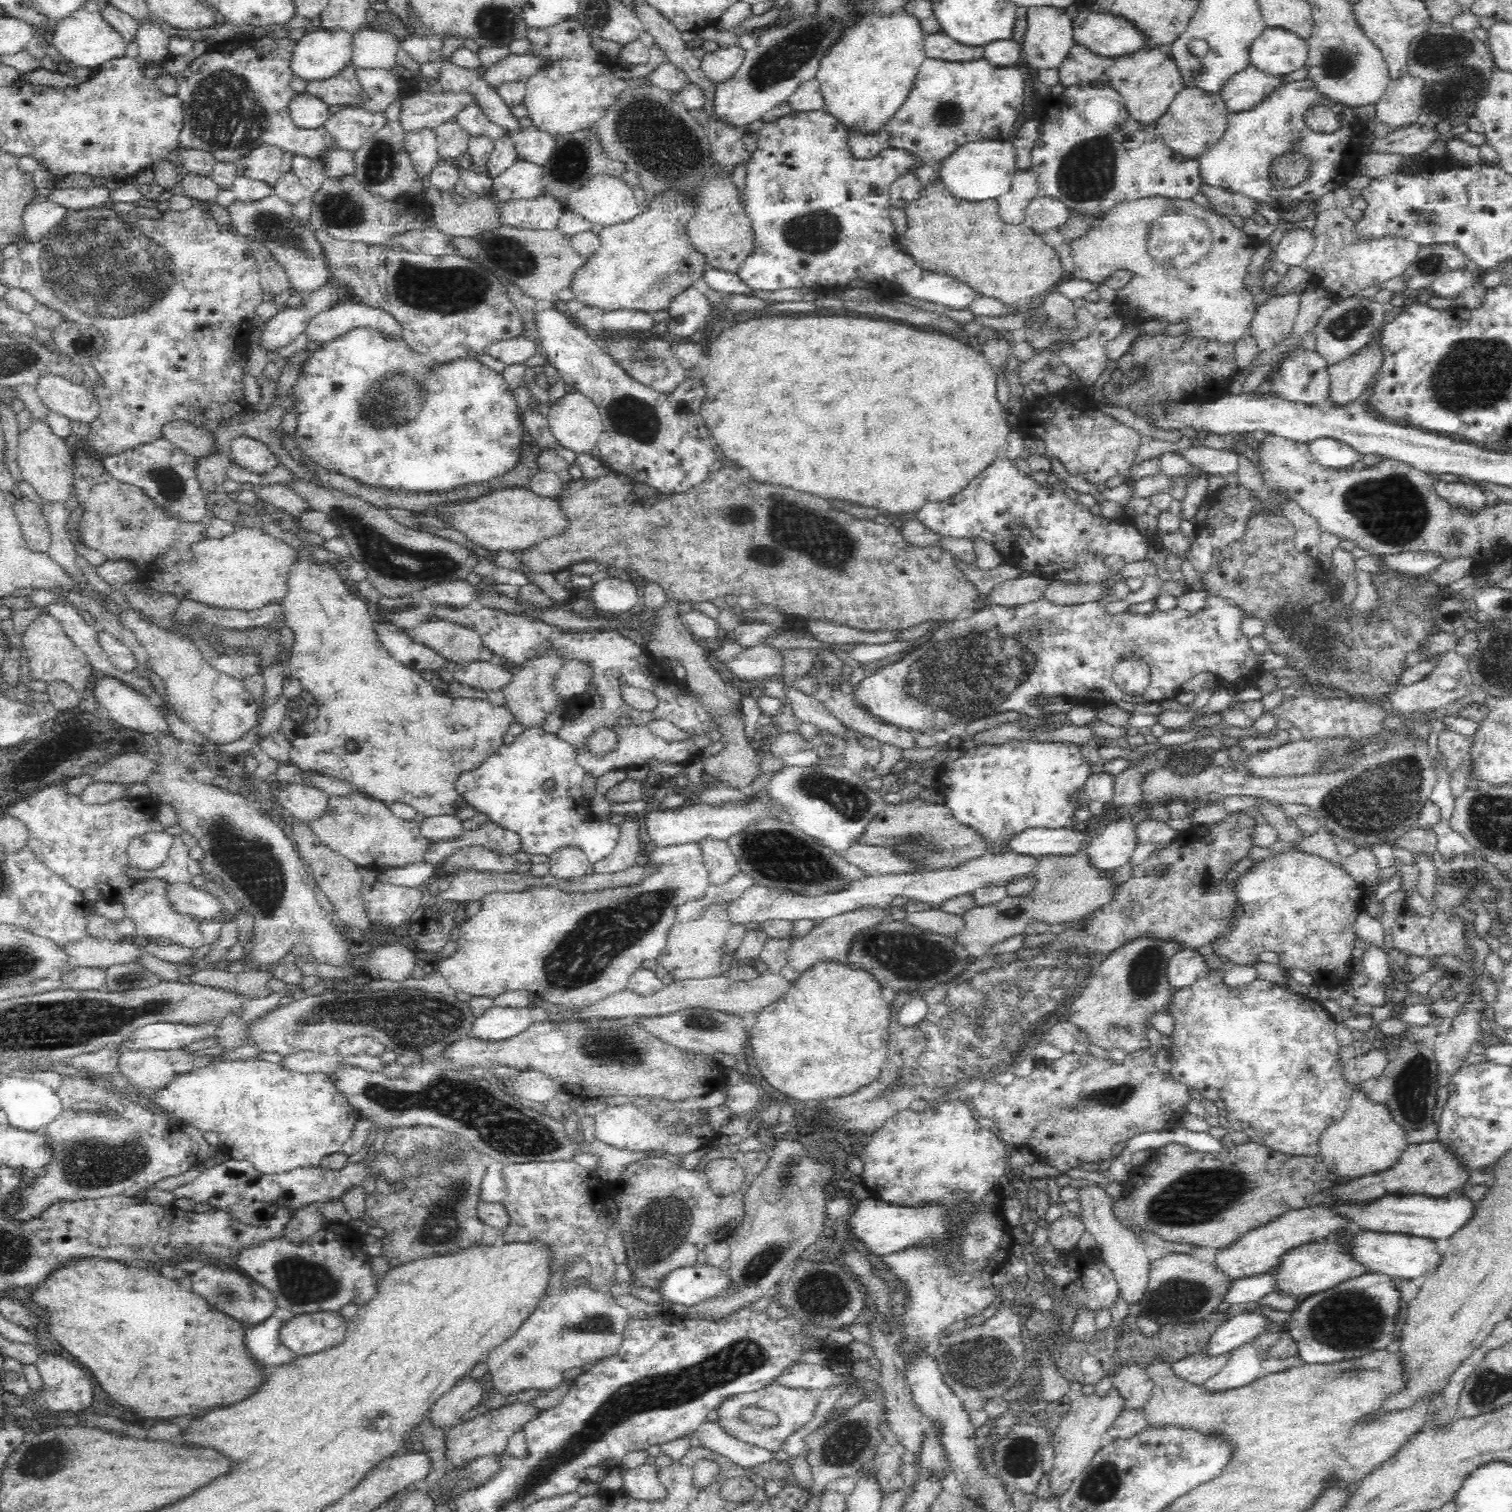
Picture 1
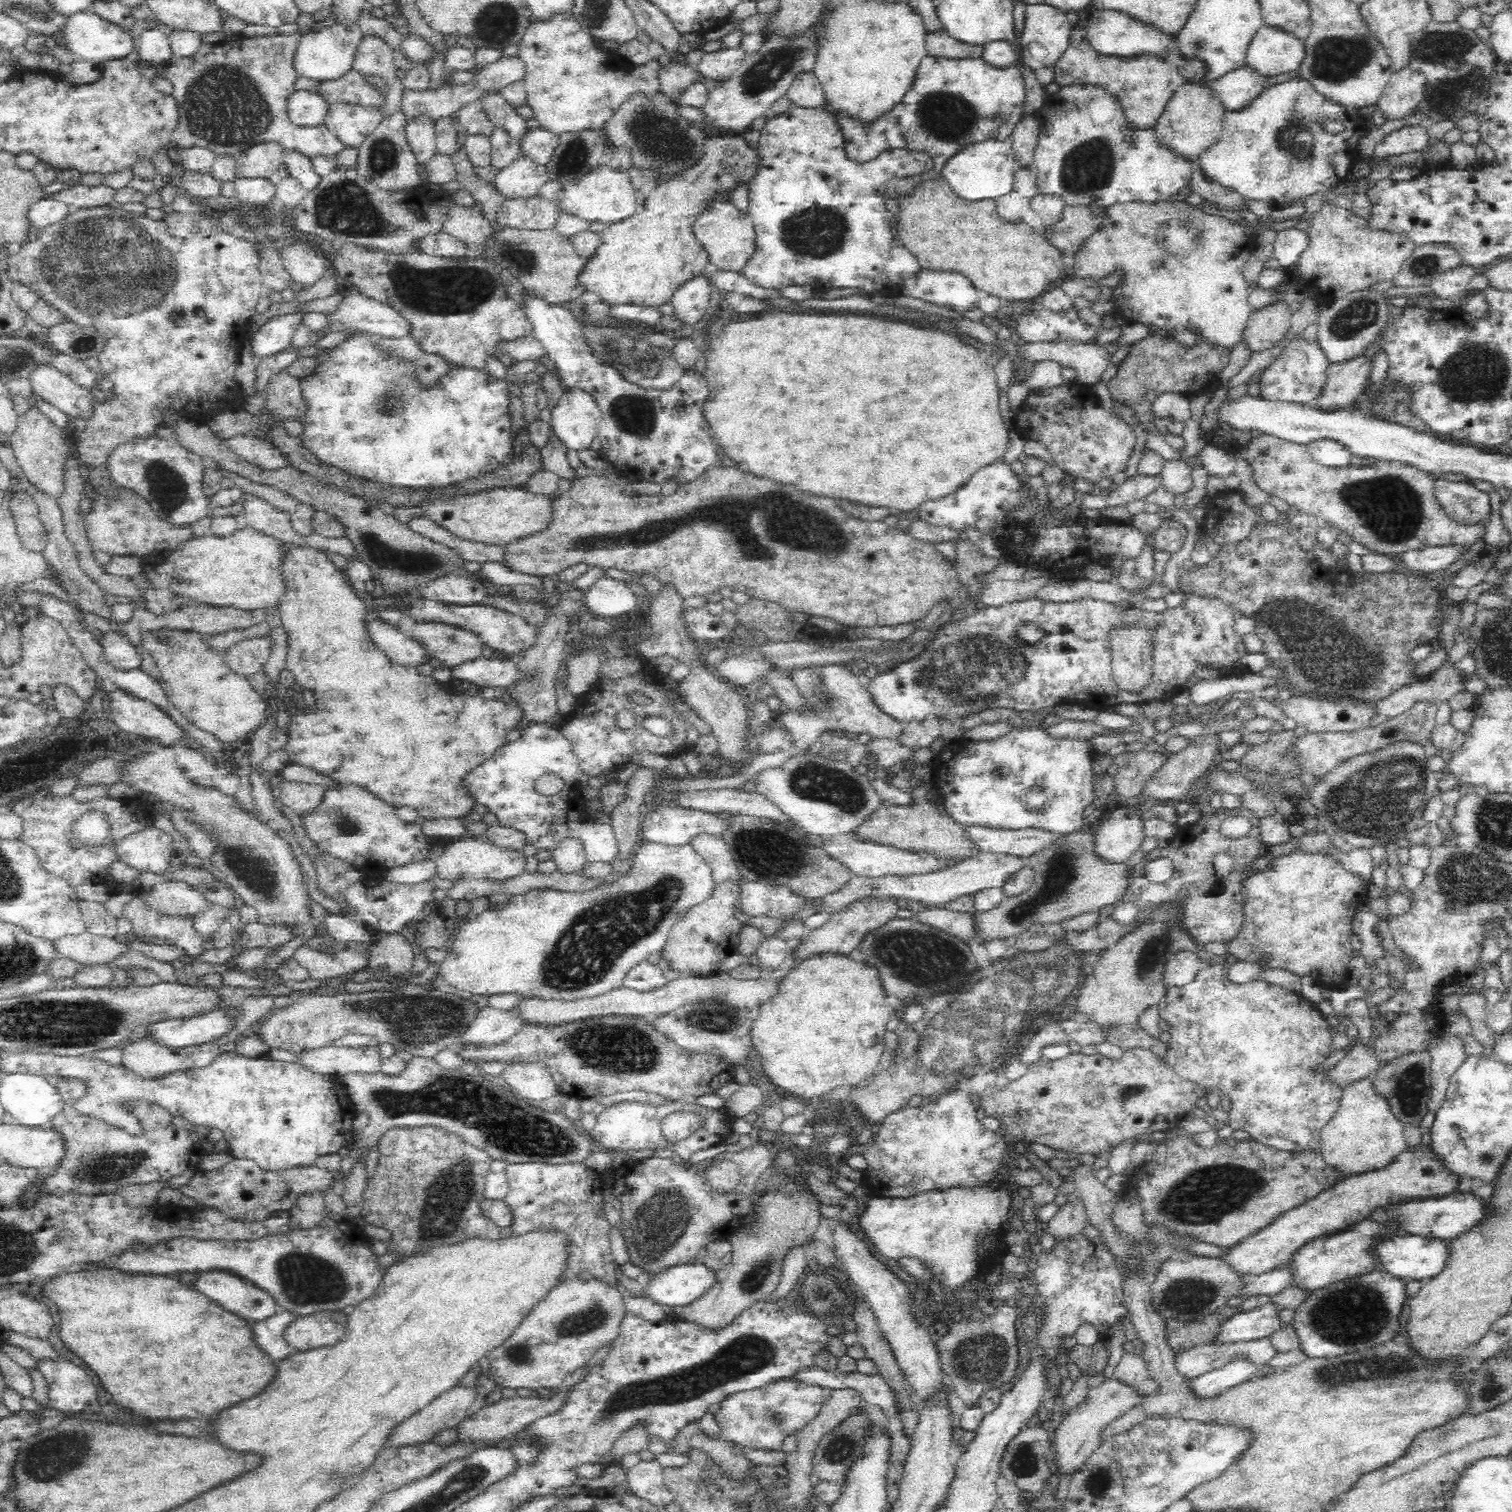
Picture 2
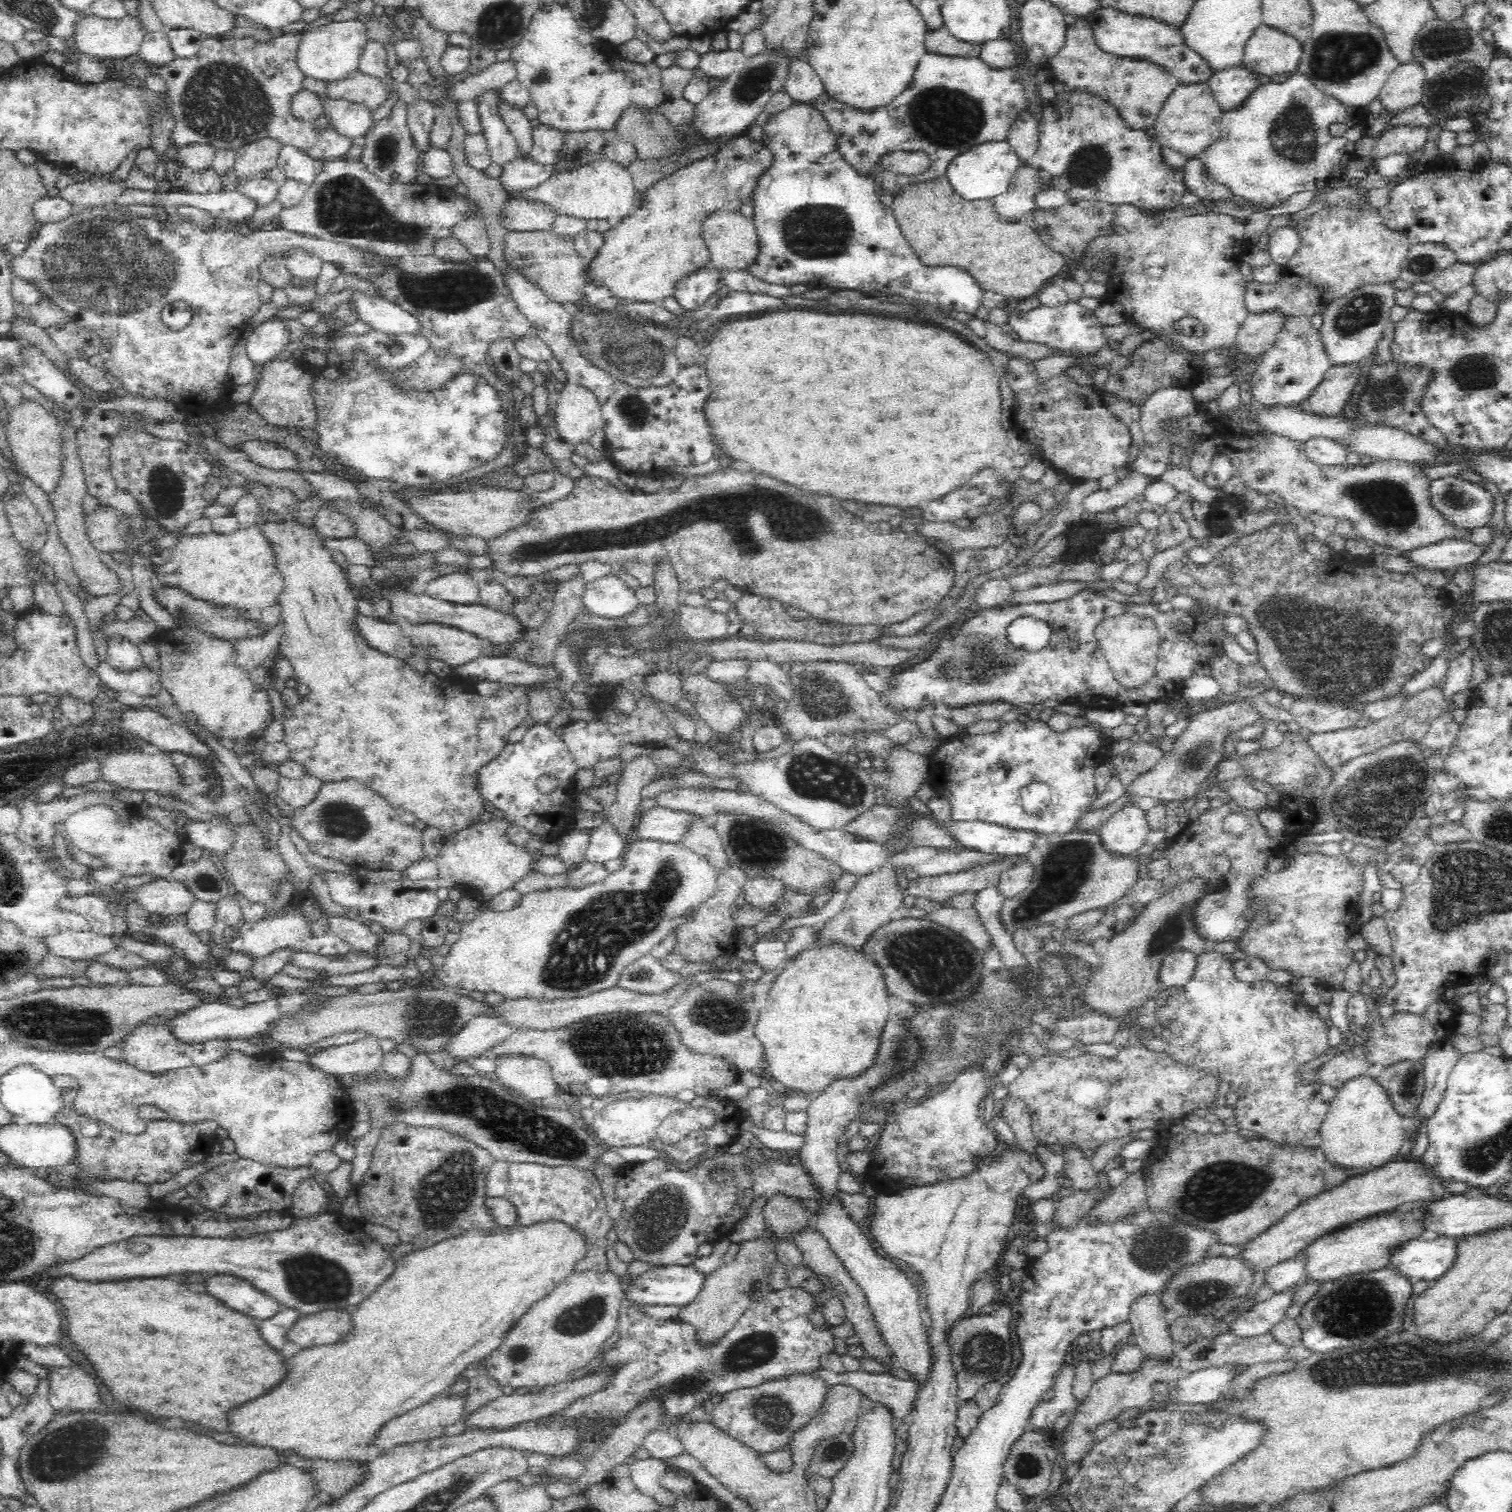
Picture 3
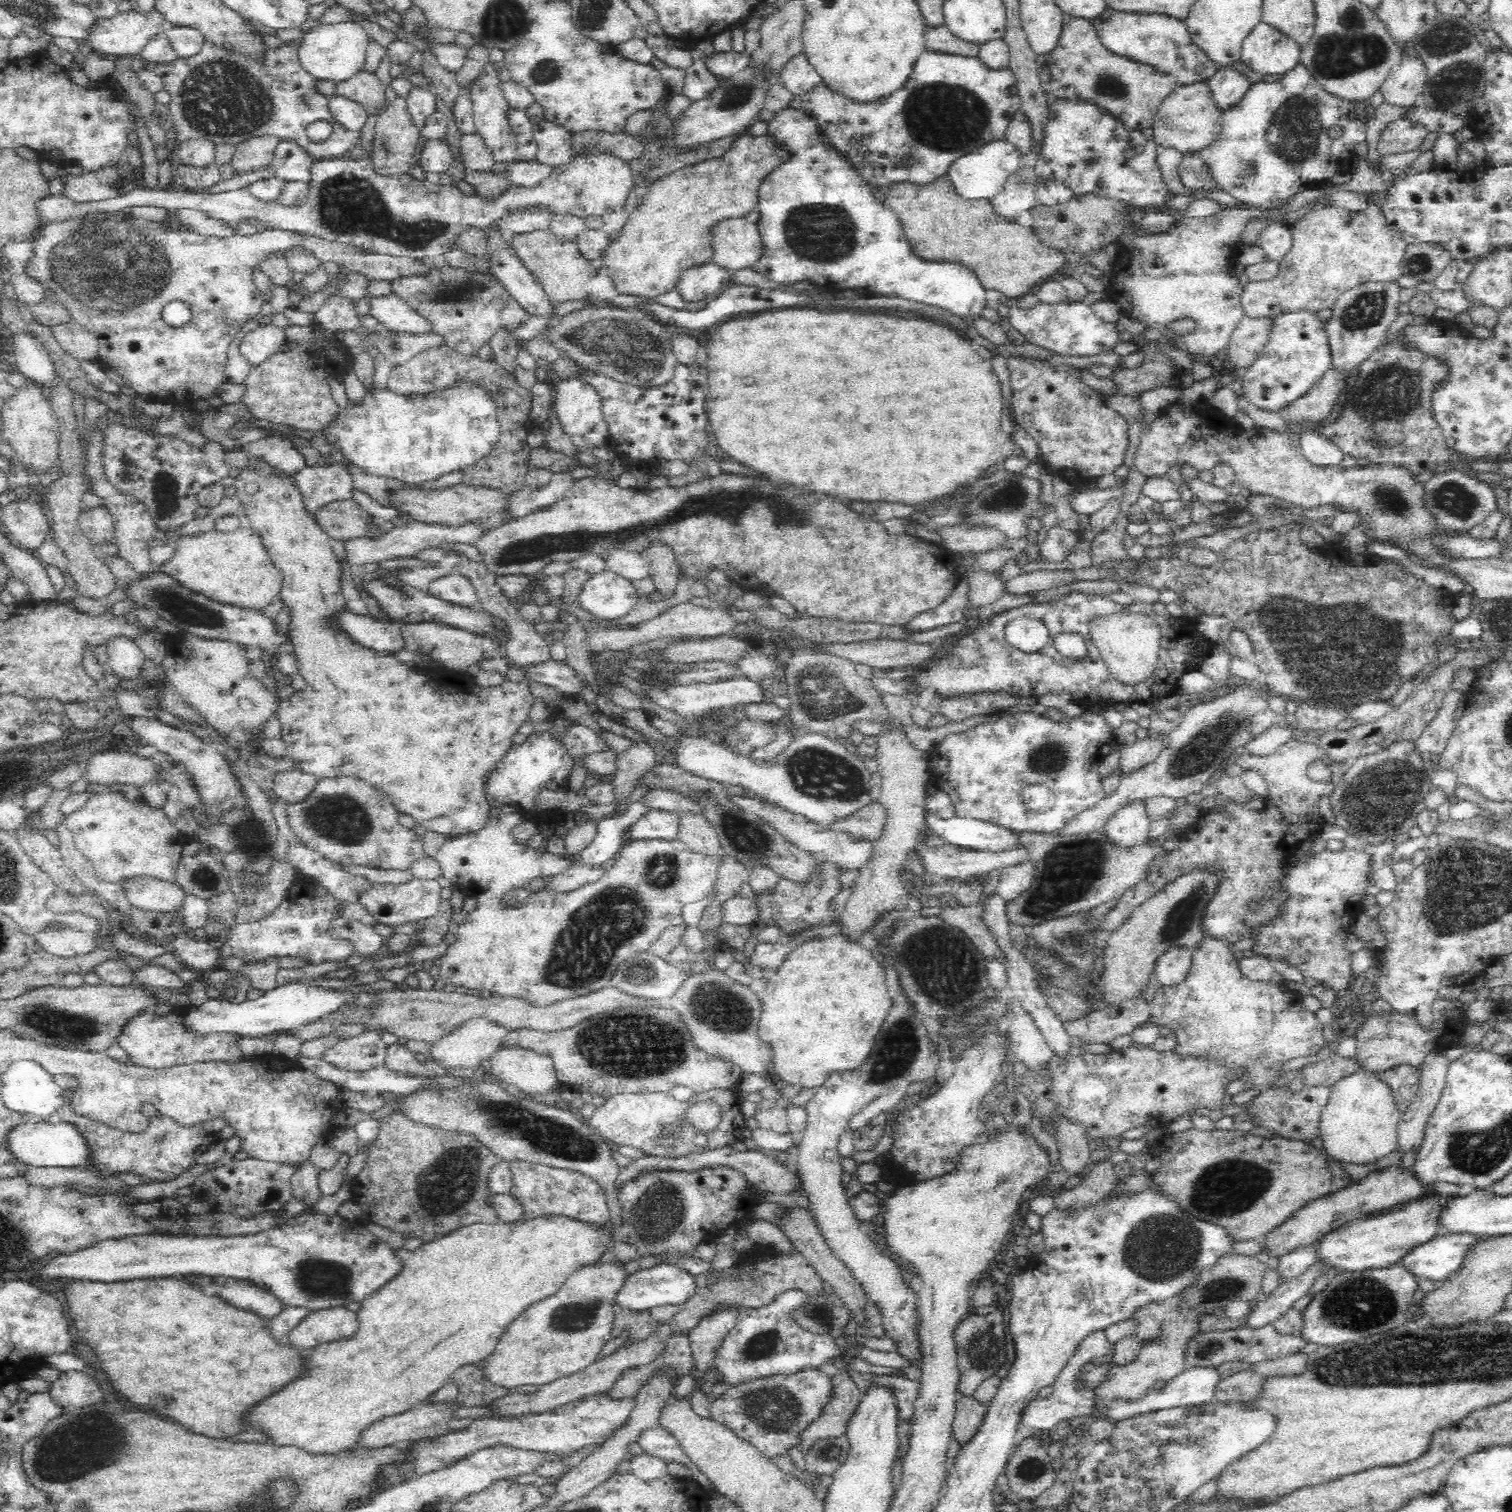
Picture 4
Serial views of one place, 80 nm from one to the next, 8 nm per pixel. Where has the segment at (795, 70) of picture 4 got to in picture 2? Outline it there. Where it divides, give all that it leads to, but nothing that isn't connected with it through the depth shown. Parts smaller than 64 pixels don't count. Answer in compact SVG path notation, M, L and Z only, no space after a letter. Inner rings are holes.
M796 72L786 96L796 106L816 108L826 101L819 79L814 72Z

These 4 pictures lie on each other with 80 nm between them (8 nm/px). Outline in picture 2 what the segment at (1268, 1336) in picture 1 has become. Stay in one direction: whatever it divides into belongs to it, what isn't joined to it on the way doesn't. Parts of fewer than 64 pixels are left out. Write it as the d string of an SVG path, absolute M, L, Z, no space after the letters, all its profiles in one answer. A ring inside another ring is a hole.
M1238 1358L1226 1366L1198 1375L1198 1378L1186 1379L1186 1387L1198 1400L1213 1400L1237 1384L1252 1379L1251 1374L1256 1368L1247 1358Z

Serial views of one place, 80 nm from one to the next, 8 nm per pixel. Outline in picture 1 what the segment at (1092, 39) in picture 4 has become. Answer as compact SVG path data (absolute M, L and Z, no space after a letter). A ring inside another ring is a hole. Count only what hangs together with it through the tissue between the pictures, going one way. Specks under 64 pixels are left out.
M1075 40L1057 70L1060 73L1059 83L1064 87L1082 82L1101 81L1106 83L1122 97L1129 117L1144 126L1154 125L1166 112L1176 93L1186 86L1176 61L1170 57L1167 51L1154 48L1144 48L1134 54L1116 58L1101 57L1084 46L1084 43Z

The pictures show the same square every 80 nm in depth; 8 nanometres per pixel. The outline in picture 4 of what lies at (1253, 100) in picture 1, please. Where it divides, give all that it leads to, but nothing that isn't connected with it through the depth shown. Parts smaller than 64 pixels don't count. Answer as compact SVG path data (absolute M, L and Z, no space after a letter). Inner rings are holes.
M1224 66L1210 79L1206 80L1216 104L1223 110L1232 108L1240 102L1244 93L1250 88L1249 80L1232 66Z

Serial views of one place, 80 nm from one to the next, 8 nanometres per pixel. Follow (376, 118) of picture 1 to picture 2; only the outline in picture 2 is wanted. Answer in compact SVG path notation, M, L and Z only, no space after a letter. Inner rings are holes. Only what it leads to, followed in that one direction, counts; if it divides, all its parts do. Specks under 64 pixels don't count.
M335 102L328 105L324 123L347 147L359 147L383 118L381 108Z

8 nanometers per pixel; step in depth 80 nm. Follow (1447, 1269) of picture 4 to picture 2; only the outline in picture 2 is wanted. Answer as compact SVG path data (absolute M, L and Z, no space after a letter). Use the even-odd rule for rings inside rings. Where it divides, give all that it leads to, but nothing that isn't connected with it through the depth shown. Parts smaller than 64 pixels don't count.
M1406 1234L1396 1236L1392 1240L1380 1242L1376 1246L1376 1253L1380 1255L1379 1269L1386 1269L1396 1277L1405 1280L1428 1280L1438 1276L1448 1262L1450 1256L1449 1241L1444 1239L1432 1239L1420 1235Z

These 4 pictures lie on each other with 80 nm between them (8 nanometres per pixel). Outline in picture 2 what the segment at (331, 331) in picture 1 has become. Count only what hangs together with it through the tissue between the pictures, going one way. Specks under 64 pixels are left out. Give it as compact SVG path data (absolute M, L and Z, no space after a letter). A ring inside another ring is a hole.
M356 288L346 290L346 295L337 310L329 315L322 312L303 313L301 322L308 326L310 332L338 332L351 328L352 330L367 331L372 335L384 338L404 338L410 335L412 323L400 311L382 302L375 301L360 293Z

